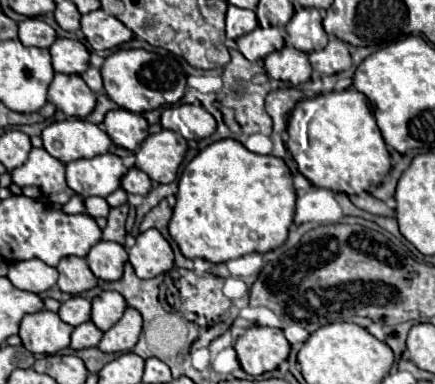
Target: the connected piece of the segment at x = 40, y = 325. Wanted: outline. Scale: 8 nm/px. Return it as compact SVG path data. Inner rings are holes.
M41 310L21 320L19 336L23 346L33 354L57 354L69 346L71 332L73 326L63 322L57 312Z

